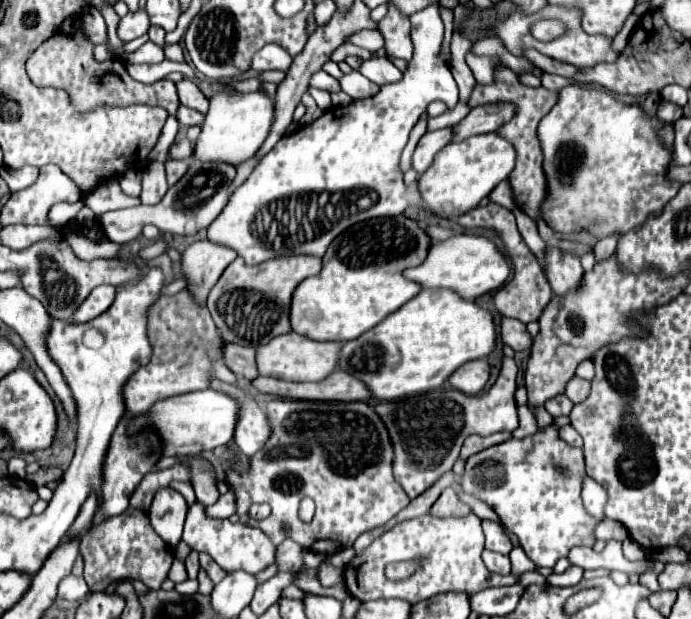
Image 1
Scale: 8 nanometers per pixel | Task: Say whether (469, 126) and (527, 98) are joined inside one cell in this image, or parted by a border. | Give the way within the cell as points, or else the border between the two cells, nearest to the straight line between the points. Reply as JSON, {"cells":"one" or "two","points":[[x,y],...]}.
{"cells":"two","points":[[472,108],[498,102],[514,103],[517,106],[517,114],[506,126],[501,127],[497,132]]}

